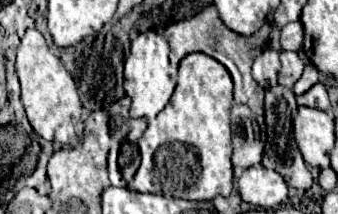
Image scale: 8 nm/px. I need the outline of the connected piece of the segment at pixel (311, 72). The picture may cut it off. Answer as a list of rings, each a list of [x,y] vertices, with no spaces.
[[[308,63],[306,67],[304,67],[304,73],[302,73],[302,77],[294,83],[294,87],[292,87],[292,91],[296,93],[296,95],[302,95],[302,93],[306,93],[312,85],[316,85],[318,83],[318,69],[312,65],[312,63]]]

